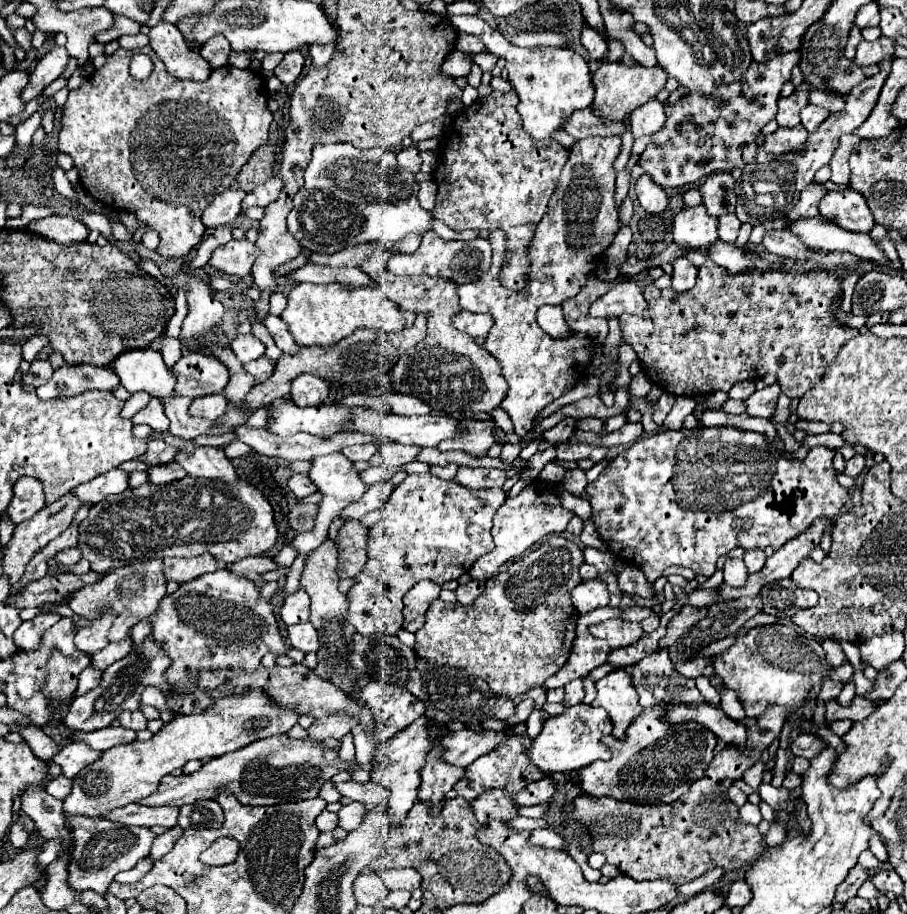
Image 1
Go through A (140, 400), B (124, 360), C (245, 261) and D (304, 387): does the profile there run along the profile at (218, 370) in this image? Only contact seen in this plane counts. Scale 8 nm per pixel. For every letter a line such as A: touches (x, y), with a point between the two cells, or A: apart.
A: apart
B: touches (175, 380)
C: apart
D: apart

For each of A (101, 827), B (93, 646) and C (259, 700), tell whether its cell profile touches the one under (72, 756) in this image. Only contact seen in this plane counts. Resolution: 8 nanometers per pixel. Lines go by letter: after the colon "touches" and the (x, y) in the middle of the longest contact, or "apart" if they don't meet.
A: apart
B: apart
C: touches (88, 765)

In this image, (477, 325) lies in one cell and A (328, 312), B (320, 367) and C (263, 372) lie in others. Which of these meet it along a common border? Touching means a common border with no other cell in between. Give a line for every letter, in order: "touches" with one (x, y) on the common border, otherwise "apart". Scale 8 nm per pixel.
A: apart
B: apart
C: apart

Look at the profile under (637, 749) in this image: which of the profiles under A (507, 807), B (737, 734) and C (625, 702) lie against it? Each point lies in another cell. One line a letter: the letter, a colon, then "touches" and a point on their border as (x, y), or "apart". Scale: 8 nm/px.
A: apart
B: touches (680, 723)
C: touches (626, 729)

